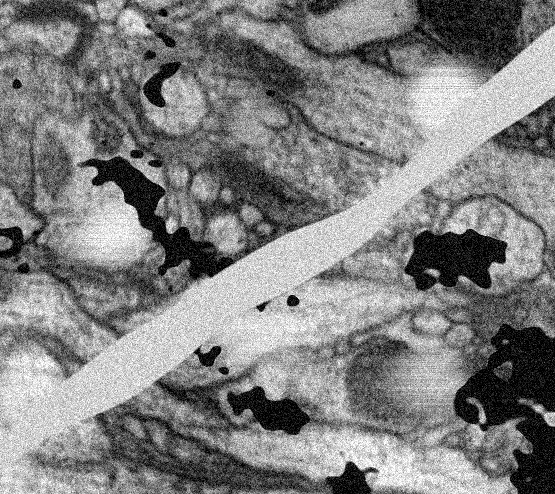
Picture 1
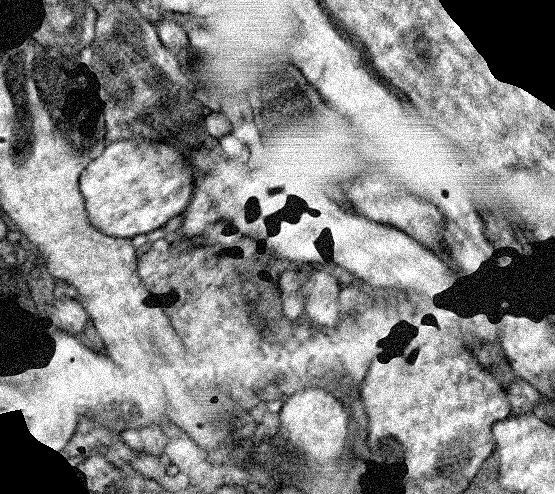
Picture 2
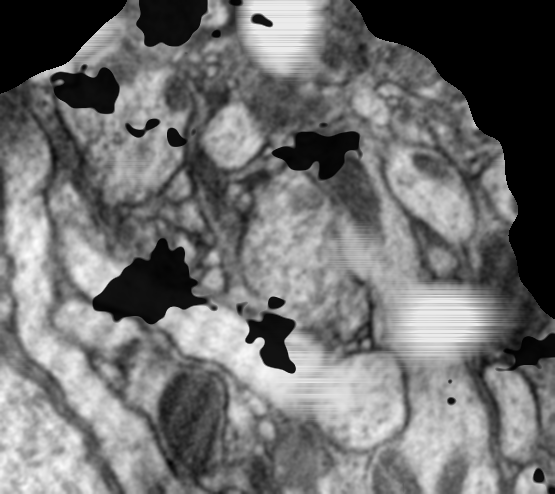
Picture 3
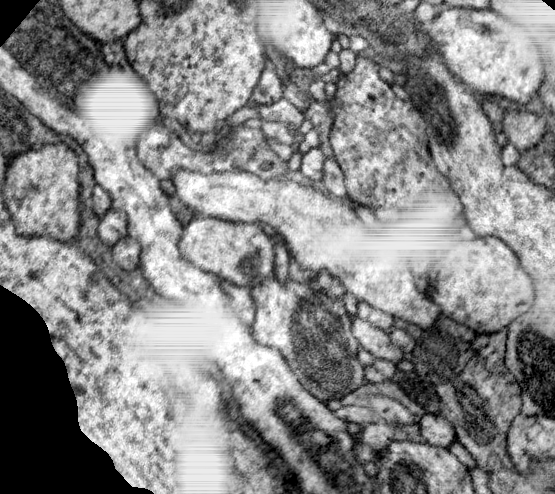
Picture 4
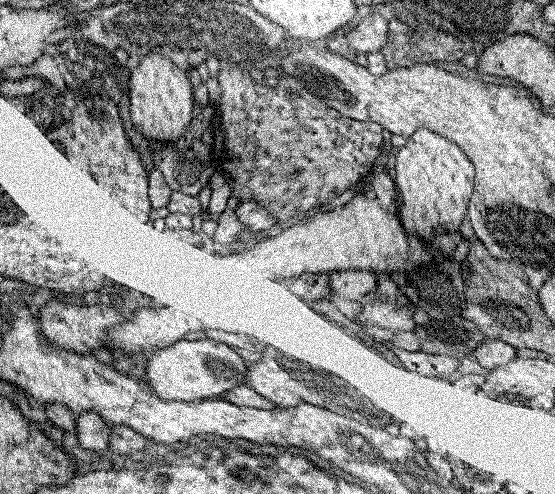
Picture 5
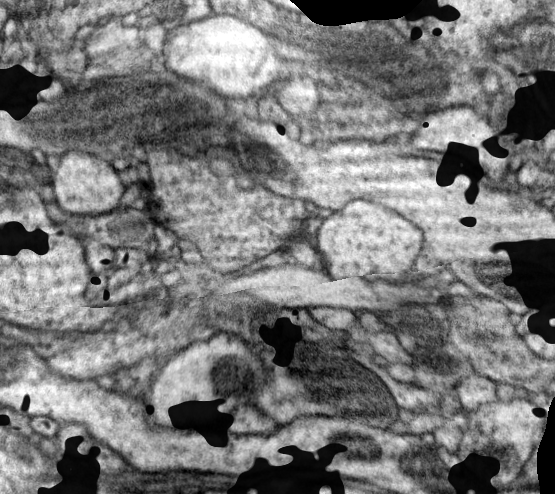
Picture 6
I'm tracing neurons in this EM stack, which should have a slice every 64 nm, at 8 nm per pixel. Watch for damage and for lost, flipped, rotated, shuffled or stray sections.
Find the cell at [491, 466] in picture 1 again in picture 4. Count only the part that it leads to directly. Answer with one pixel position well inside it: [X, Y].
[366, 456]

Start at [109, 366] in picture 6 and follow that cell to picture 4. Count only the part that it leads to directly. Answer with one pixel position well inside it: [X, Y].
[160, 150]

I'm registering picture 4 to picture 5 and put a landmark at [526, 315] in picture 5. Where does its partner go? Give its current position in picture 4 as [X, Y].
[491, 427]

